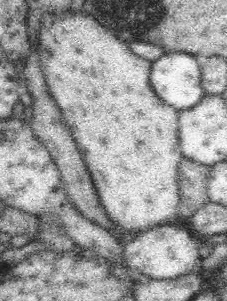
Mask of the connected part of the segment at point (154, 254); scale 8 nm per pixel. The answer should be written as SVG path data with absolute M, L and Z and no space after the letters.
M165 224L149 228L147 231L139 232L133 238L123 241L121 256L123 263L119 266L137 270L142 277L147 279L177 279L190 273L199 273L200 264L200 245L197 243L197 236L190 230L184 229L177 224Z

